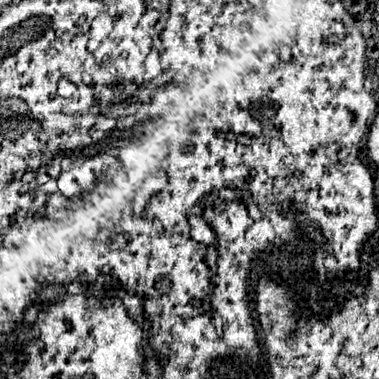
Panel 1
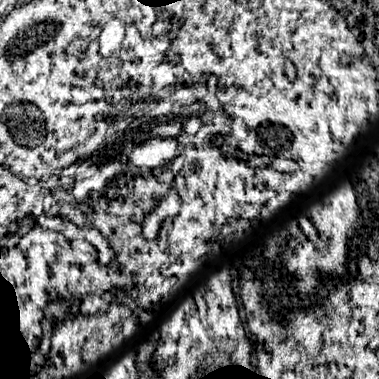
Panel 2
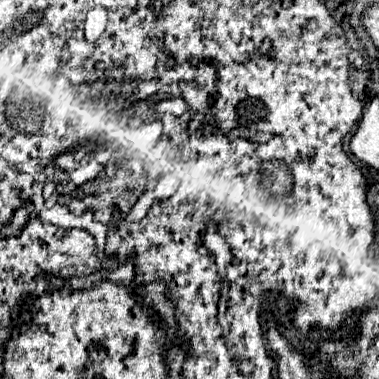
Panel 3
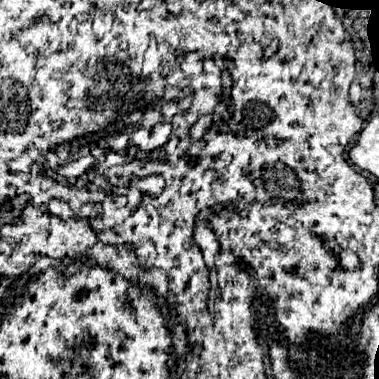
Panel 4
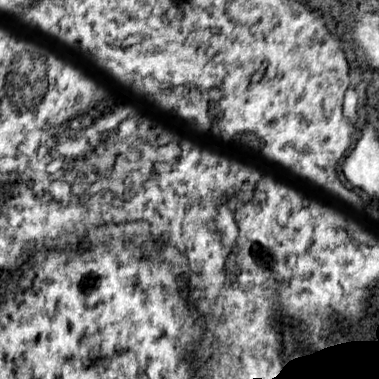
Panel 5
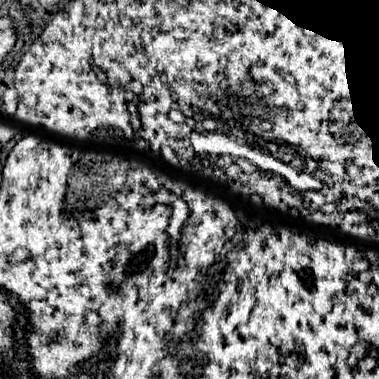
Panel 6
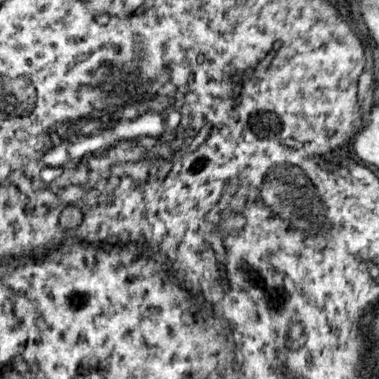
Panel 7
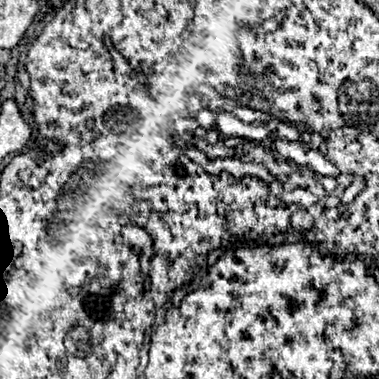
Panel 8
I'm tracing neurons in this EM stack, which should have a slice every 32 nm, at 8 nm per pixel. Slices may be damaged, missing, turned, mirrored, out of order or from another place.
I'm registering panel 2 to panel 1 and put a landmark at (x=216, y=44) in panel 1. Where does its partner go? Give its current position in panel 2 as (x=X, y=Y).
(x=230, y=52)

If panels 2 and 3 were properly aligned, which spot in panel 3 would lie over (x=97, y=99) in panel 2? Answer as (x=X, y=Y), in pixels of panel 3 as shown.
(x=79, y=86)

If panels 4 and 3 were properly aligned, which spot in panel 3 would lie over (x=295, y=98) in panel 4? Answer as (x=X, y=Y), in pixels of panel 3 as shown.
(x=289, y=91)

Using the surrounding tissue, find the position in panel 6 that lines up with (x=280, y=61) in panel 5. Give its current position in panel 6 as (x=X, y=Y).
(x=78, y=59)

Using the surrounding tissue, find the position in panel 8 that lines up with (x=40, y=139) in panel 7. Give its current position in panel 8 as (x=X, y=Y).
(x=337, y=151)

